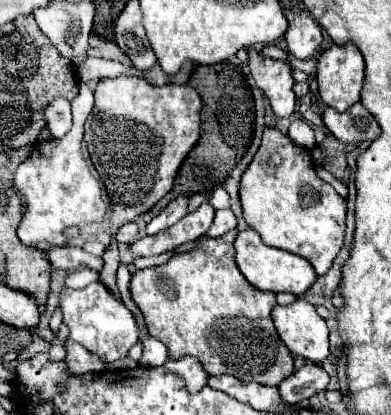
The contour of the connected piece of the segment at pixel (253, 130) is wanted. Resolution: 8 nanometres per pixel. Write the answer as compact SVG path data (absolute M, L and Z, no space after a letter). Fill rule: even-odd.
M217 63L211 67L199 65L191 75L189 85L195 87L203 99L201 125L203 125L205 133L201 135L199 143L193 147L193 151L183 161L169 195L165 195L151 211L147 211L143 215L145 223L149 223L155 215L159 215L167 207L167 203L177 199L179 195L207 193L213 187L223 185L227 181L229 173L233 171L233 167L243 159L243 155L261 145L261 133L265 129L263 115L261 115L261 109L257 115L257 105L255 105L253 93L237 65L231 65L231 63Z

